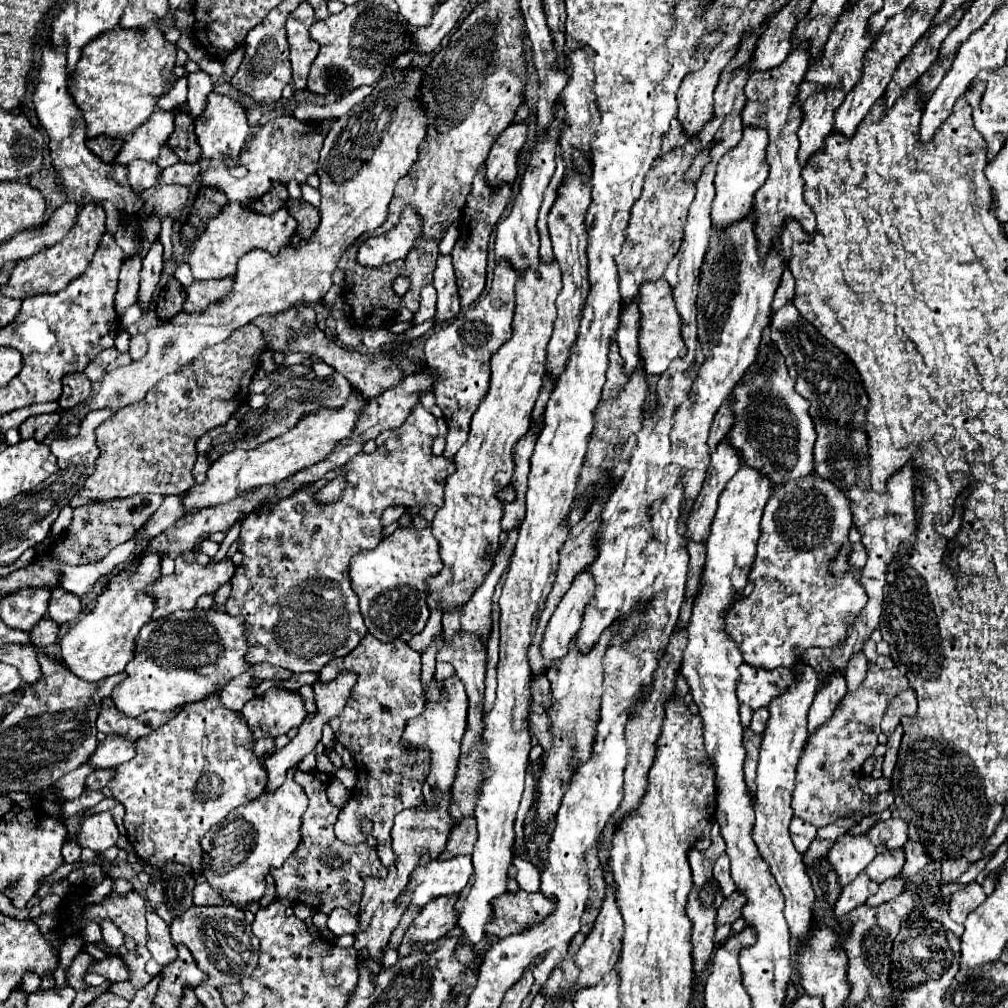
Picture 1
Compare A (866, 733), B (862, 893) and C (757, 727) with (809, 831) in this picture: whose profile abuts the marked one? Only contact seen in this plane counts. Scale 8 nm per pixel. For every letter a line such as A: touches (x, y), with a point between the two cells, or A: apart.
A: touches (807, 822)
B: apart
C: apart

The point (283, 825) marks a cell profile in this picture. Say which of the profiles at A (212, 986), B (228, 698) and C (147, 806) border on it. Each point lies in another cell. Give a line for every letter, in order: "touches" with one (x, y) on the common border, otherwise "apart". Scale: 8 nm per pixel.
A: touches (237, 906)
B: apart
C: touches (201, 848)

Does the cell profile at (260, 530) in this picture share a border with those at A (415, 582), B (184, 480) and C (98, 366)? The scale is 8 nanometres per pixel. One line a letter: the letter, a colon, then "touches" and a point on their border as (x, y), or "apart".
A: touches (353, 586)
B: apart
C: apart

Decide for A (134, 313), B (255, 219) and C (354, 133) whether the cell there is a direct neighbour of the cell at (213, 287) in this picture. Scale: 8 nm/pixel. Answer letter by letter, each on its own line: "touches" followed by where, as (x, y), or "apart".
A: apart
B: touches (214, 278)
C: touches (212, 303)

